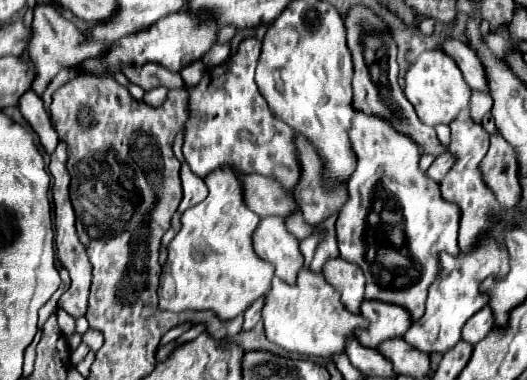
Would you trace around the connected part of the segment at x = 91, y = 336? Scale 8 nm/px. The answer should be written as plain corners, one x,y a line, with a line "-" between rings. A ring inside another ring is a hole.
89,330
83,334
83,342
93,350
97,352
101,346
103,346
103,334
101,332
95,332
95,330

